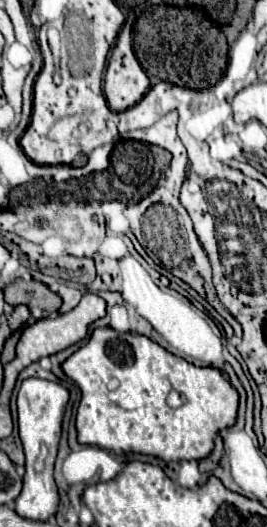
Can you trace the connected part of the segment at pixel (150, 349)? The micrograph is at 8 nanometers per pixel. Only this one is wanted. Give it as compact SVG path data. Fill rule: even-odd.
M95 328L87 344L73 352L63 364L63 372L81 388L81 402L77 410L77 440L79 444L99 446L115 454L149 454L165 462L181 460L203 460L211 454L215 446L215 436L237 422L239 394L227 380L225 372L215 366L195 366L143 334L119 332L113 328ZM111 378L119 380L117 390L107 390ZM177 390L187 398L179 408L167 404L167 396Z

